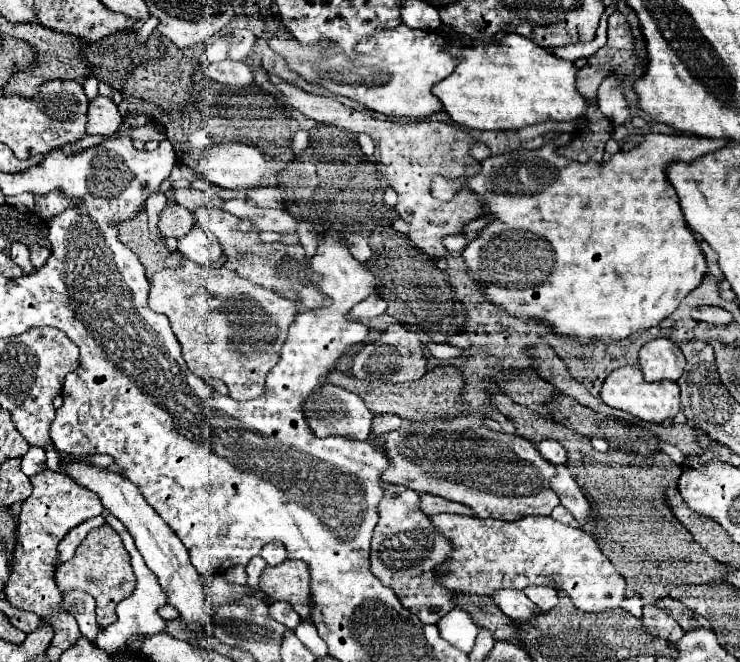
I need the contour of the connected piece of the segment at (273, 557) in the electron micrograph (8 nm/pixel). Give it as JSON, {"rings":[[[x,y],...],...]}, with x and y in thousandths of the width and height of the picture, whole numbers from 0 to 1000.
{"rings":[[[358,823],[353,829],[353,841],[361,847],[361,853],[377,853],[388,844],[388,835],[380,829],[380,823]]]}

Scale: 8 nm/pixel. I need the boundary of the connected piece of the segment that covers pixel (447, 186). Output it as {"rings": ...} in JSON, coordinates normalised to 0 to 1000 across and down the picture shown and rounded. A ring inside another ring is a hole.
{"rings":[[[588,264],[582,276],[582,295],[596,304],[609,304],[612,295],[626,282],[626,270],[601,270],[599,264]]]}

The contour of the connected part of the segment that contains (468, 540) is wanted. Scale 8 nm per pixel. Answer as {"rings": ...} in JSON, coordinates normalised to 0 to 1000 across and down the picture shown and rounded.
{"rings":[[[585,778],[582,793],[599,805],[612,823],[607,847],[591,856],[591,881],[615,896],[645,896],[664,899],[666,890],[709,890],[712,884],[739,884],[764,893],[780,920],[809,926],[818,920],[831,920],[845,905],[845,875],[834,866],[828,850],[812,835],[809,823],[785,799],[761,793],[747,781],[707,781],[704,787],[672,787],[672,784],[645,784],[626,778]]]}

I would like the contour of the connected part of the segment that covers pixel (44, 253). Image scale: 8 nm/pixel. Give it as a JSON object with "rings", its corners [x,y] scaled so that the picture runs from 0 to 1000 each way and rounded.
{"rings":[[[42,370],[42,397],[47,406],[55,406],[61,400],[61,394],[66,391],[69,376],[66,373],[55,373],[55,370]]]}

